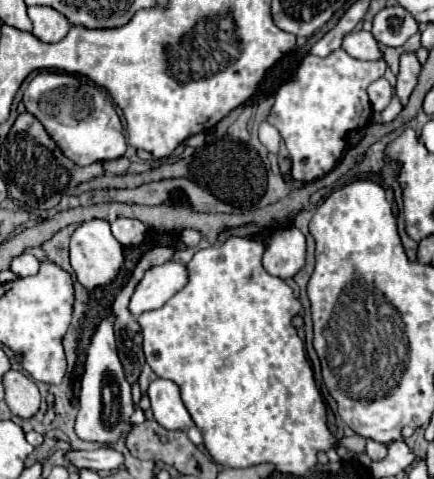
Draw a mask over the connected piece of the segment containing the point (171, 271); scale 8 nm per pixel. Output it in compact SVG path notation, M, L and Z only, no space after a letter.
M166 261L162 265L150 267L130 299L130 311L140 315L144 311L162 307L186 283L188 269L178 261Z

